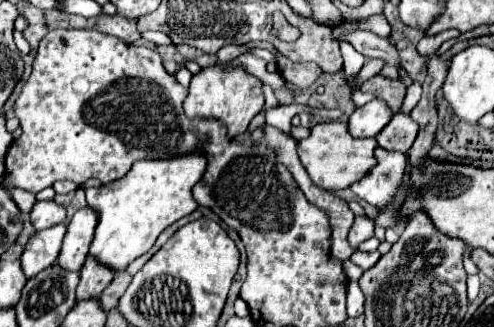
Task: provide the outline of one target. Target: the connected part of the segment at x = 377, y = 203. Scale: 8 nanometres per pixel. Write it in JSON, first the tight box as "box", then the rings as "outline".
{"box":[350,147,406,209],"outline":[[[376,147],[376,167],[364,179],[350,185],[350,189],[370,205],[382,209],[398,191],[406,171],[406,157],[400,151],[386,151]]]}

